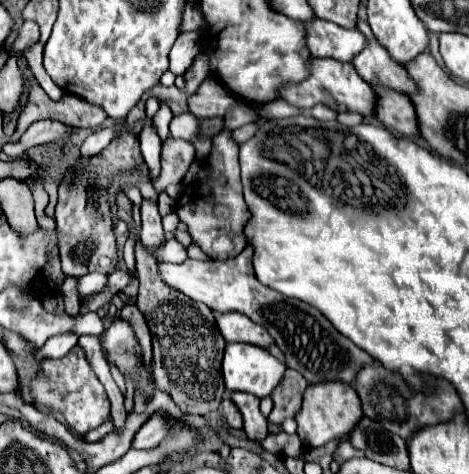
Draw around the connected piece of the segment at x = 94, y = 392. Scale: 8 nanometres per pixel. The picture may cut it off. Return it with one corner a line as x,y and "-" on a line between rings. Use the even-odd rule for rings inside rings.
74,346
64,358
60,360
42,360
38,372
30,380
30,392
34,398
34,408
52,414
62,412
68,426
78,434
84,436
86,432
98,428
110,414
110,400
106,396
104,386
92,372
88,358
80,346

